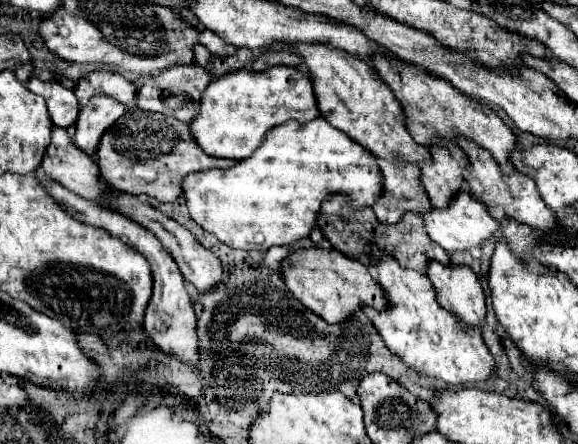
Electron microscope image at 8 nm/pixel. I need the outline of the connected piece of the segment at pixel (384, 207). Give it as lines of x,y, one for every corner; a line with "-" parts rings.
378,159
378,165
382,171
382,195
372,211
380,223
394,225
402,219
404,211
424,213
432,207
418,179
420,171
416,163
390,163
388,159

